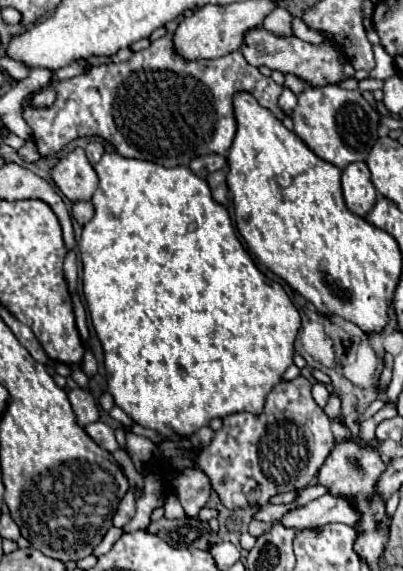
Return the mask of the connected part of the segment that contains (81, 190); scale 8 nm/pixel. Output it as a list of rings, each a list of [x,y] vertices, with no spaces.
[[[76,147],[66,157],[62,157],[52,169],[50,169],[52,181],[56,187],[64,193],[64,197],[70,203],[78,201],[90,201],[94,187],[98,185],[98,177],[94,175],[94,169],[90,161],[84,155],[84,149]]]

